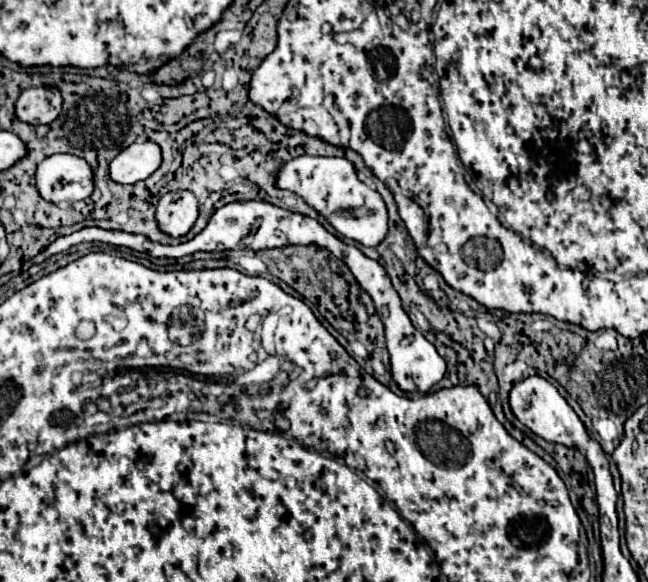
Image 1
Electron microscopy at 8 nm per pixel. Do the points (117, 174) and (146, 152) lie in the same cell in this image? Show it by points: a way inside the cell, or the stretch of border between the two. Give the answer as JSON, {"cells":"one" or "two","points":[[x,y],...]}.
{"cells":"one","points":[[132,163]]}

